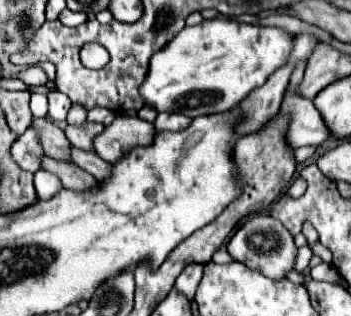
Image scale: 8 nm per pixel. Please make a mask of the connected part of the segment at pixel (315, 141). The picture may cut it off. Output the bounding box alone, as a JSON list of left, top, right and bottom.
[280,61,328,149]

